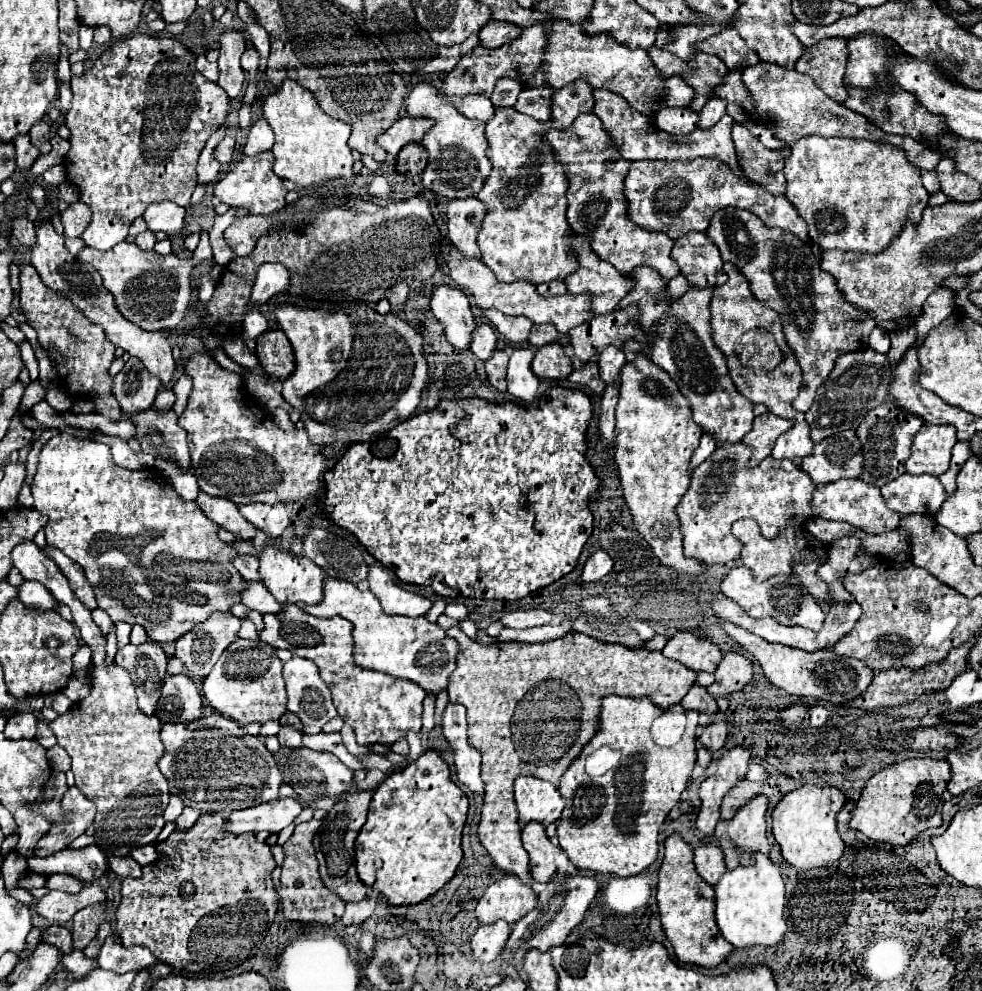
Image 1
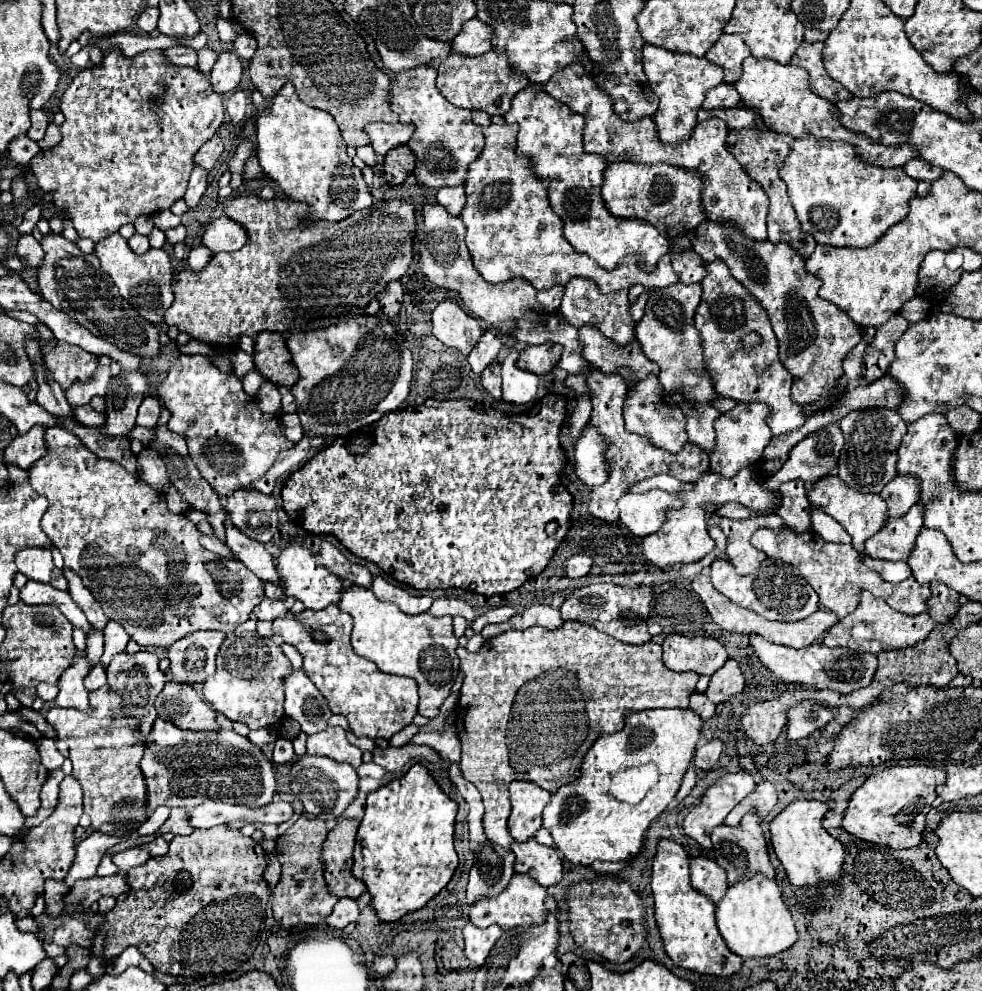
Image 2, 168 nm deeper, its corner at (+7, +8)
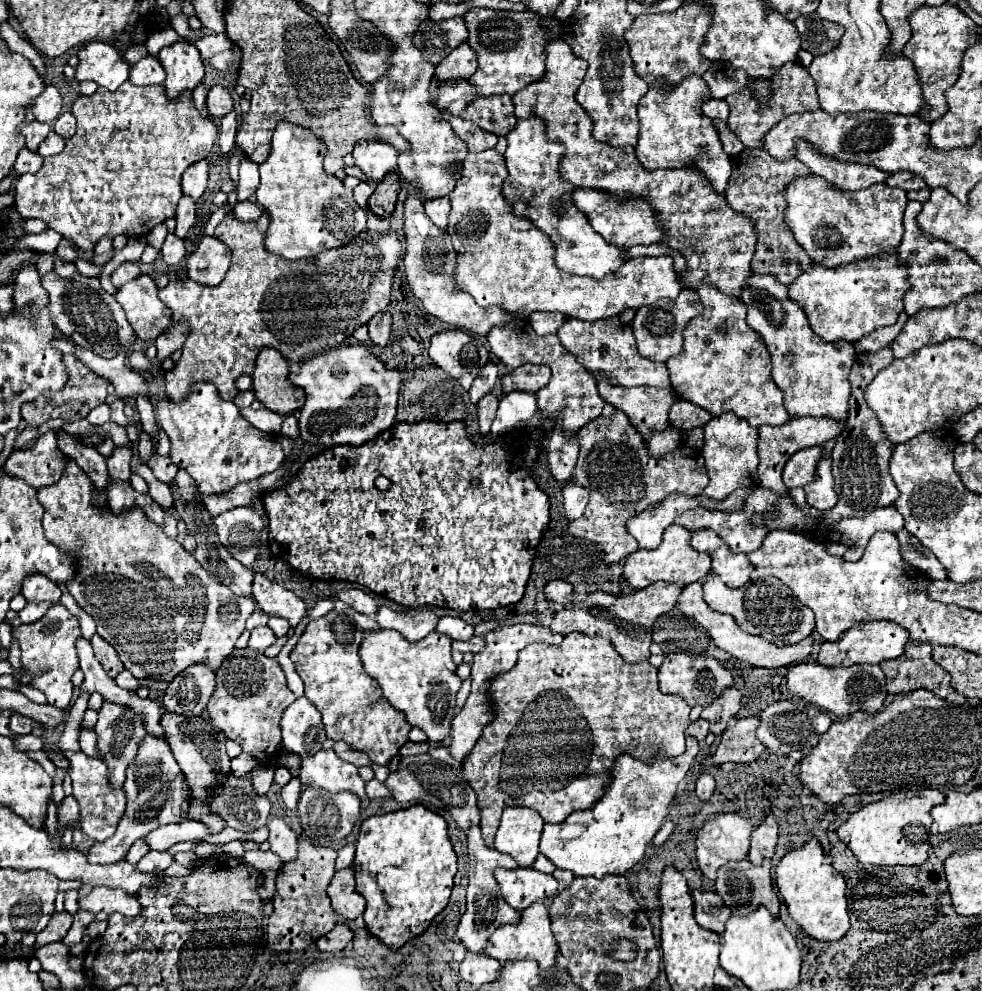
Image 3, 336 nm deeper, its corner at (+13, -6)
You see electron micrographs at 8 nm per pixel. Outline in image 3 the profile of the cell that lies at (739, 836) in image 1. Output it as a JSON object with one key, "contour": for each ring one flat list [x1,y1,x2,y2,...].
{"contour":[[764,860,762,866,742,866,740,862,726,864,718,870,716,892,732,910,732,916,746,916,748,912,766,906,772,916,778,918,780,900,772,886,770,860]]}

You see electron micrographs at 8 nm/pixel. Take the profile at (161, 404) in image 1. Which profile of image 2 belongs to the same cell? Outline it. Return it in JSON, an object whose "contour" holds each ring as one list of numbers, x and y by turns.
{"contour":[[146,396,140,410,138,410,136,424,146,426,146,428,154,428,158,424,158,418,160,418,160,408,162,408,162,404,158,402,158,398]]}

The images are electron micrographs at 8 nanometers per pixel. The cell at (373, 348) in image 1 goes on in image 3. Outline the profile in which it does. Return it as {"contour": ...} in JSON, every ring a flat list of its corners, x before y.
{"contour":[[354,344,354,346,332,348,324,354,318,354,316,358,302,362,300,374,290,374,290,382,304,388,306,392,306,404,298,414,300,438,304,442,310,442,320,448,334,448,340,444,358,446,368,440,374,440,380,432,394,426,396,400,400,390,400,372,388,370,380,360,376,360,370,346]]}

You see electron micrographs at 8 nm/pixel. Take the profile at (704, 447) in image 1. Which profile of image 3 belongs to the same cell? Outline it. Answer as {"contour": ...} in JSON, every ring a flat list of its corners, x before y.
{"contour":[[612,410,610,416,598,416,578,432,580,456,574,468,574,480,590,490,590,502,580,520,568,524,570,536,594,542,606,554,606,564,618,564,622,558,638,550,636,540,628,534,626,522,644,512,644,508,662,504,672,492,700,496,708,486,708,472,702,452,680,446,660,458,648,454,642,434,630,424,624,412]]}

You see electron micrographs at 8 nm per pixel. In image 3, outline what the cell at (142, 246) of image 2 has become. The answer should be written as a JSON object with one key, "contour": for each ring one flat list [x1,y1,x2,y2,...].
{"contour":[[124,262,124,264,120,264,120,266,112,272,110,280,112,280,112,284,114,284,116,288,120,288,122,284,134,280,136,276,140,276,140,262]]}

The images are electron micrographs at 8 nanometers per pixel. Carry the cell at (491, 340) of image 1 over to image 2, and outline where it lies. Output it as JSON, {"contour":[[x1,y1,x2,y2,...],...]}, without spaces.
{"contour":[[486,330,486,332,482,334,482,338,476,342,474,350,468,354,468,362,470,362,472,370,474,370,474,374,480,376,482,370,484,370,490,362,496,360,496,356,498,356,498,352,500,352,500,346,502,346,502,342,496,338,494,332]]}

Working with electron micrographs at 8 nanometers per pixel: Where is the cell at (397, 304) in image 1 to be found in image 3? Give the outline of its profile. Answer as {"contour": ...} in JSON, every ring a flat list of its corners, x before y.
{"contour":[[384,312,384,314,374,316,374,318,368,322,368,330,370,330,372,344,384,348,384,346,390,342,390,326,392,326,392,316,390,316,390,312]]}

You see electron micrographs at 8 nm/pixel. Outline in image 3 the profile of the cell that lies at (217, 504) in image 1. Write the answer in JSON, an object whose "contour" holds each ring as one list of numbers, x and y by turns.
{"contour":[[254,574,254,598,268,616,280,616,288,620,290,628,296,628,302,618,308,616,306,604,286,588,270,582,264,574]]}

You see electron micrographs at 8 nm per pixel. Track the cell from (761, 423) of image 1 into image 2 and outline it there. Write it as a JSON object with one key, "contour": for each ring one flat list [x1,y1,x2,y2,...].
{"contour":[[752,402,752,404,738,404,734,410,722,414,718,422,714,422,716,430,716,448,710,454,710,466,722,474,724,478,734,476,742,466,748,466,762,458,764,448,772,440,772,432,766,424,766,418,770,416,770,410,766,404]]}

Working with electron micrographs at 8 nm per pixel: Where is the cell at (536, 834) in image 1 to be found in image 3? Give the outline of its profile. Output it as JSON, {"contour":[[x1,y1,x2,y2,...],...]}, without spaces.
{"contour":[[496,868,494,878,500,884,502,898,514,908,524,910,534,902,542,902,556,894,558,880,550,874,542,874,534,868,504,870]]}

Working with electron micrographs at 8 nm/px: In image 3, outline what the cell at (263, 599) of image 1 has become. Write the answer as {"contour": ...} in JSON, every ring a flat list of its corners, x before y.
{"contour":[[258,626,252,630,250,634,250,640,248,640,248,648,250,650,256,650,256,652,264,652,268,646,272,646,276,640,274,632,266,626]]}

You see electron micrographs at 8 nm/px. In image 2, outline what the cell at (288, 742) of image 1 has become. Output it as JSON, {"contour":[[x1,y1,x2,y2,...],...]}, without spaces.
{"contour":[[278,738,274,742,274,762,290,762,294,758,294,750,292,750,292,740,290,738]]}

